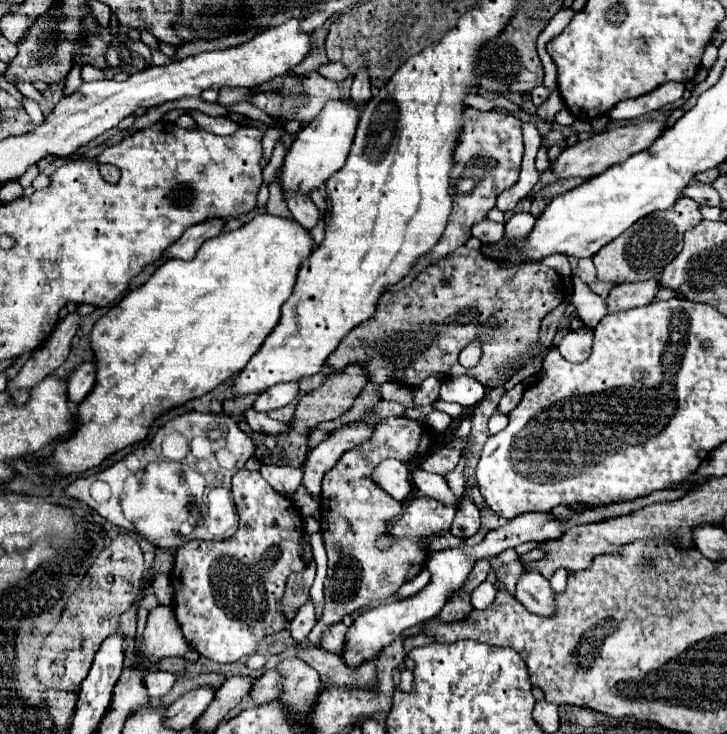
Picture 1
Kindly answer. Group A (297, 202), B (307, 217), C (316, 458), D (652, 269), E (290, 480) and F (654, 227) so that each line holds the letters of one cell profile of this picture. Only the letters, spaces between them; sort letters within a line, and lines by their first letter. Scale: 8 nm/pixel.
A B
C
D F
E

